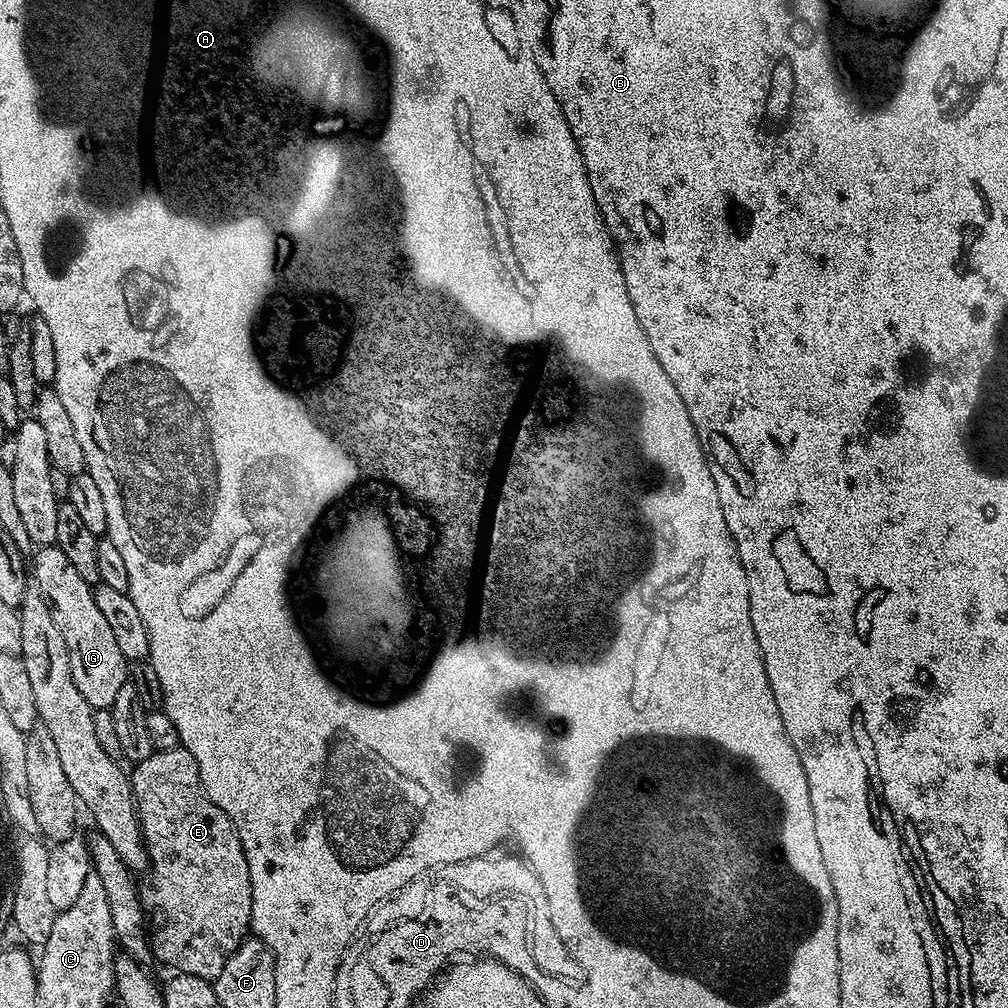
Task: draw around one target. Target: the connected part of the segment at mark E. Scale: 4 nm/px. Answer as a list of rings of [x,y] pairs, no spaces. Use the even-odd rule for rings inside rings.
[[[179,746],[161,752],[153,751],[130,772],[132,797],[148,847],[150,871],[148,881],[139,885],[140,901],[150,925],[152,955],[173,973],[214,982],[222,966],[249,935],[252,922],[252,887],[246,854],[230,818],[210,802],[200,784],[198,762],[190,750]]]

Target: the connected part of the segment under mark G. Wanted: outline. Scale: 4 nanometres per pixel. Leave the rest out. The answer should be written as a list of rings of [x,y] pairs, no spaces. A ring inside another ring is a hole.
[[[40,546],[35,549],[30,560],[30,576],[46,598],[48,609],[50,614],[54,614],[58,630],[62,630],[62,642],[66,642],[66,650],[70,654],[70,674],[74,678],[74,686],[78,686],[82,698],[86,698],[92,709],[111,708],[114,698],[118,698],[118,690],[122,690],[122,686],[129,683],[130,662],[122,654],[102,610],[98,610],[98,602],[94,602],[93,585],[88,584],[86,578],[78,574],[78,570],[74,570],[74,562],[70,562],[70,558],[66,558],[63,550],[55,546]]]

